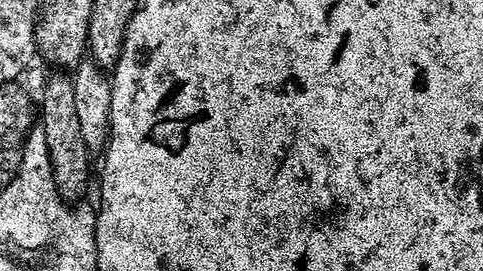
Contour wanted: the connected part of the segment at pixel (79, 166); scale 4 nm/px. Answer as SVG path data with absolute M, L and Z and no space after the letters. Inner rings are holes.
M55 74L43 84L43 101L37 104L37 120L49 146L49 158L53 166L53 182L63 199L71 202L87 188L87 163L93 160L92 153L85 146L81 125L77 119L77 105L73 98L73 82L67 74Z

